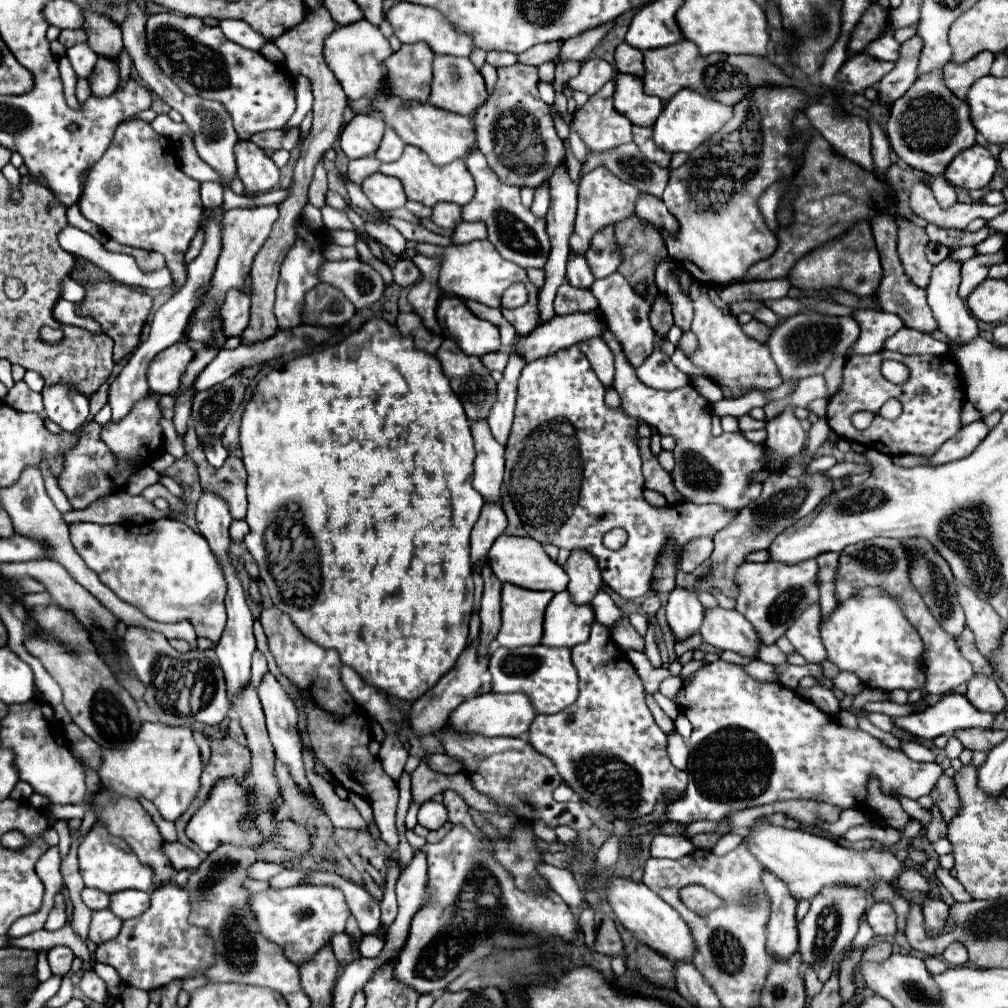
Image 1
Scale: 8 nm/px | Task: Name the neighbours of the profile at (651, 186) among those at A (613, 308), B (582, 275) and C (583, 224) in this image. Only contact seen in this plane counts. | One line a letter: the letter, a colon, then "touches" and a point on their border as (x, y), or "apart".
A: apart
B: apart
C: touches (614, 175)

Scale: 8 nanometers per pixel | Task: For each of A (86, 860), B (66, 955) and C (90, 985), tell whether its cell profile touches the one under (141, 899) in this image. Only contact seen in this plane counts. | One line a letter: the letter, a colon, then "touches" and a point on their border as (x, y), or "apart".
A: touches (129, 889)
B: apart
C: apart

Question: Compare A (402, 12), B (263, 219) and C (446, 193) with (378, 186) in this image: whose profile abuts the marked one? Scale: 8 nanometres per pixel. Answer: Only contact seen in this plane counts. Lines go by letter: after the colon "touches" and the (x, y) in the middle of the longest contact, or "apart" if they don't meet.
A: apart
B: apart
C: touches (398, 179)

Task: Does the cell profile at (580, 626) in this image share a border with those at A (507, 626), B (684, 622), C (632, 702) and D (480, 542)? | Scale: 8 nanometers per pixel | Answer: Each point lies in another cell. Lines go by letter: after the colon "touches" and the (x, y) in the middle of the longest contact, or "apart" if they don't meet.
A: touches (544, 616)
B: apart
C: touches (588, 636)
D: apart

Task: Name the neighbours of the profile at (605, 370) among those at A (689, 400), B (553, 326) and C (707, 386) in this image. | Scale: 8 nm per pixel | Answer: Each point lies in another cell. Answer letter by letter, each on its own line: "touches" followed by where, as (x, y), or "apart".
A: touches (613, 358)
B: touches (588, 338)
C: apart

